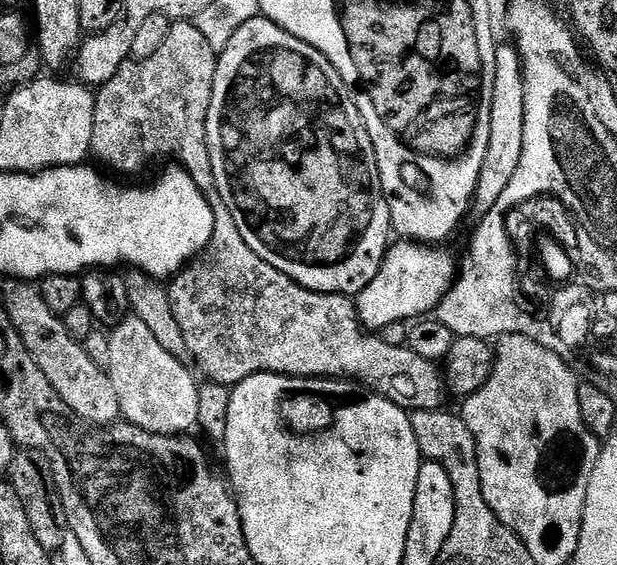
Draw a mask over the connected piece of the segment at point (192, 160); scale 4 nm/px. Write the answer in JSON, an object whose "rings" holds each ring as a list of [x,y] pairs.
{"rings":[[[175,23],[168,29],[163,44],[148,59],[123,63],[116,75],[100,86],[95,95],[91,142],[94,158],[127,175],[145,170],[158,159],[171,159],[167,161],[174,161],[190,173],[213,209],[215,220],[209,245],[174,276],[167,287],[173,317],[177,317],[177,325],[181,325],[181,337],[185,337],[188,356],[192,360],[195,358],[200,369],[215,383],[234,385],[245,381],[245,377],[261,373],[292,375],[298,379],[345,379],[377,392],[408,413],[440,410],[444,406],[445,375],[434,362],[418,356],[406,345],[398,347],[378,339],[375,336],[378,334],[368,333],[354,298],[305,289],[285,273],[273,269],[269,261],[261,261],[261,257],[245,245],[245,237],[241,237],[241,229],[237,229],[237,221],[233,221],[233,213],[229,213],[229,205],[225,205],[225,197],[221,197],[217,189],[213,161],[209,157],[207,118],[216,62],[216,48],[211,48],[201,28],[191,23]]]}

